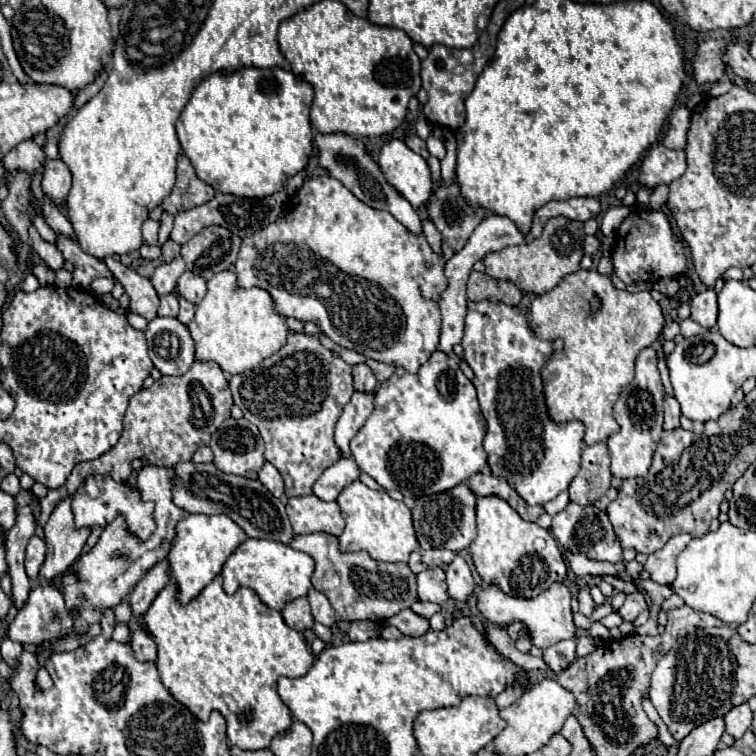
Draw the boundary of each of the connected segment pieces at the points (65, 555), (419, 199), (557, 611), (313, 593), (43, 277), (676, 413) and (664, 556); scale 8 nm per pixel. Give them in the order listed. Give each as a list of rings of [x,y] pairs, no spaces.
[[[70,497],[60,501],[44,525],[44,539],[48,539],[46,561],[40,569],[40,579],[54,579],[66,573],[82,553],[90,529],[78,529],[70,507]]]
[[[390,139],[382,145],[378,165],[388,183],[402,193],[414,209],[420,209],[432,193],[432,177],[426,159],[414,153],[402,139]]]
[[[554,583],[546,593],[540,593],[538,597],[524,599],[524,597],[510,597],[498,589],[498,585],[474,585],[476,595],[476,607],[482,613],[484,619],[498,623],[502,627],[508,627],[514,621],[520,621],[528,627],[528,635],[532,639],[532,645],[538,649],[546,649],[562,639],[574,639],[576,627],[572,623],[572,611],[570,611],[570,599],[572,593],[564,583]]]
[[[310,589],[308,591],[308,601],[312,605],[312,615],[314,615],[314,619],[318,623],[332,627],[338,621],[336,613],[334,613],[334,609],[332,609],[332,605],[330,605],[330,601],[328,601],[328,597],[324,593],[320,593],[316,589]]]
[[[38,265],[32,269],[32,273],[40,279],[40,285],[52,285],[56,279],[56,273],[48,265]]]
[[[666,395],[666,399],[664,399],[664,429],[668,429],[668,431],[678,429],[680,427],[680,415],[682,415],[682,411],[680,411],[678,401],[674,397]]]
[[[688,533],[674,535],[662,549],[648,555],[644,569],[650,573],[650,579],[660,585],[672,585],[676,577],[676,557],[690,543]]]

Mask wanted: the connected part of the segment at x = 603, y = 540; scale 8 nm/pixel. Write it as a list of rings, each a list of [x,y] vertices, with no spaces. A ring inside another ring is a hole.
[[[568,503],[568,507],[564,511],[554,515],[550,531],[556,537],[556,541],[572,553],[582,553],[594,561],[610,561],[610,563],[622,561],[622,547],[614,535],[614,529],[612,529],[612,523],[608,521],[608,515],[606,515],[606,511],[602,511],[594,505],[582,507],[576,503]]]

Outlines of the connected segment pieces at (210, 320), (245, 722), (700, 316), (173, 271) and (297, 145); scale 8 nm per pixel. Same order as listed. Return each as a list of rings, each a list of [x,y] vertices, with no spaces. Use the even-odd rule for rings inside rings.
[[[234,271],[216,273],[208,281],[208,291],[202,303],[196,307],[196,317],[188,325],[192,339],[196,341],[198,361],[216,361],[222,371],[236,375],[246,369],[254,369],[262,359],[274,355],[288,337],[286,317],[274,311],[274,299],[266,289],[242,289],[236,283]]]
[[[216,575],[216,579],[196,599],[182,605],[178,601],[178,587],[170,583],[158,593],[150,609],[144,613],[144,625],[158,647],[156,665],[166,689],[200,721],[206,721],[210,711],[218,709],[226,719],[230,745],[236,745],[240,749],[266,749],[278,733],[286,731],[292,725],[290,709],[276,693],[278,677],[306,675],[314,663],[314,655],[310,653],[304,635],[290,629],[278,611],[268,609],[256,591],[240,587],[234,595],[228,595],[222,589],[222,577]],[[228,699],[234,701],[232,707]]]
[[[706,289],[696,293],[690,299],[690,307],[692,307],[692,319],[702,325],[702,327],[714,327],[716,325],[716,317],[718,317],[718,303],[716,303],[716,291],[714,289]]]
[[[182,257],[174,259],[172,263],[162,263],[162,265],[158,265],[156,271],[154,271],[154,275],[150,277],[150,281],[152,281],[156,293],[158,293],[158,295],[168,295],[168,293],[172,293],[172,289],[174,289],[176,283],[178,283],[178,277],[184,273],[184,269],[186,269],[186,265],[184,265]]]
[[[242,67],[230,73],[216,71],[192,91],[186,109],[176,121],[176,133],[182,151],[188,155],[196,175],[212,185],[216,191],[232,193],[236,197],[268,197],[280,191],[292,175],[308,165],[308,157],[312,151],[312,99],[312,85],[306,81],[298,81],[292,71],[282,67]]]

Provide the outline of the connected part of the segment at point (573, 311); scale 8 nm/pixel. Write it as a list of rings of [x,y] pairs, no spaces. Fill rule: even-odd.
[[[596,269],[576,271],[564,277],[552,291],[538,295],[530,307],[530,325],[540,339],[564,339],[564,349],[554,353],[552,359],[542,369],[544,395],[548,403],[548,413],[554,421],[572,421],[578,419],[586,425],[584,443],[594,445],[606,441],[610,435],[618,433],[620,425],[614,419],[614,403],[618,401],[624,385],[634,379],[634,361],[644,347],[650,347],[658,341],[664,329],[664,315],[658,301],[652,299],[650,291],[628,293],[612,285],[608,275],[598,273]]]

